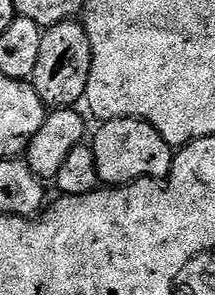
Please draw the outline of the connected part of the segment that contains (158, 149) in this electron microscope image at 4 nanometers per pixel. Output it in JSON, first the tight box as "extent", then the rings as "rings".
{"extent":[92,118,175,188],"rings":[[[113,118],[102,122],[99,127],[92,134],[99,183],[113,188],[139,182],[142,178],[165,180],[170,175],[175,151],[164,140],[164,136],[152,128],[152,124],[139,118]]]}

